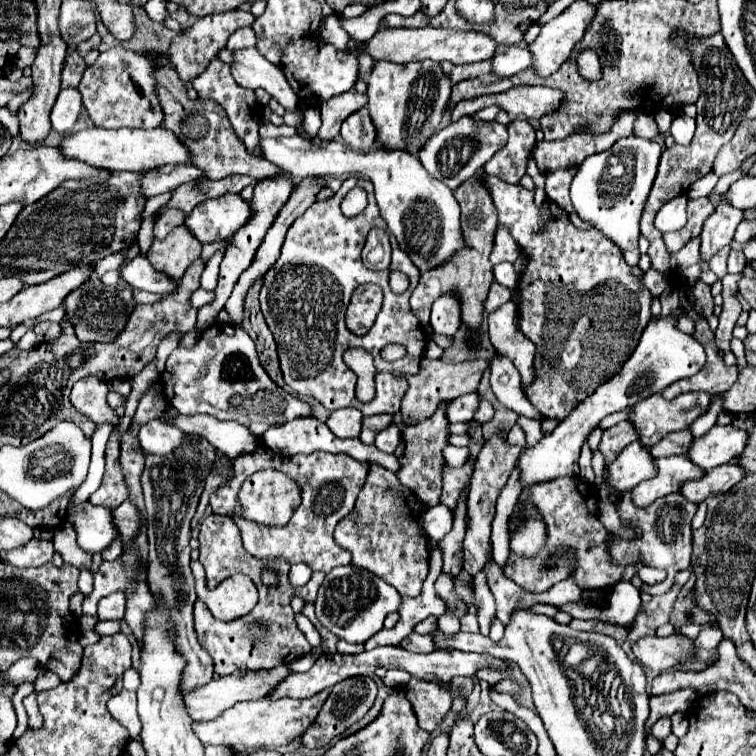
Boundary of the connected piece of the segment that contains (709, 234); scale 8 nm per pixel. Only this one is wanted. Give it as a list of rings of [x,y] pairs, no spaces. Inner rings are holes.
[[[721,198],[713,216],[709,216],[709,220],[705,222],[705,228],[701,232],[701,254],[703,254],[701,266],[703,266],[703,272],[709,270],[709,258],[713,254],[717,254],[723,246],[733,242],[735,228],[741,220],[743,220],[743,212],[729,208],[729,204],[725,204],[725,198]]]

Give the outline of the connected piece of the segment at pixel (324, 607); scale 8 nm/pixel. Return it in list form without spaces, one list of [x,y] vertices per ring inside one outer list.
[[[349,564],[349,566],[337,566],[331,572],[327,572],[315,600],[315,616],[337,638],[351,644],[363,644],[383,628],[385,616],[389,612],[395,612],[399,604],[401,596],[391,584],[383,582],[379,576],[371,574],[369,570]]]

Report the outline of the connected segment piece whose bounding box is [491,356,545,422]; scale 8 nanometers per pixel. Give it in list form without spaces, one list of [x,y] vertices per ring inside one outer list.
[[[497,356],[491,360],[491,388],[497,400],[519,416],[527,416],[539,422],[545,420],[545,416],[533,408],[529,400],[525,400],[525,394],[521,390],[521,376],[507,356]]]

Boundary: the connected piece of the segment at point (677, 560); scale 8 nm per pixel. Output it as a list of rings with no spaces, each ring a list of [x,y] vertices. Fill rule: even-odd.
[[[629,492],[623,494],[619,508],[617,508],[623,526],[631,526],[635,524],[641,530],[641,538],[635,540],[621,540],[617,536],[611,536],[611,558],[615,564],[627,566],[627,564],[637,564],[639,560],[643,560],[647,566],[657,568],[657,570],[665,570],[667,578],[659,584],[653,586],[643,586],[643,592],[649,592],[651,596],[655,594],[665,594],[671,590],[671,586],[675,584],[675,574],[679,570],[689,568],[689,560],[691,560],[691,520],[697,512],[697,506],[689,500],[685,500],[679,492],[677,494],[667,494],[659,500],[655,500],[649,508],[633,508],[633,502],[629,500]]]

